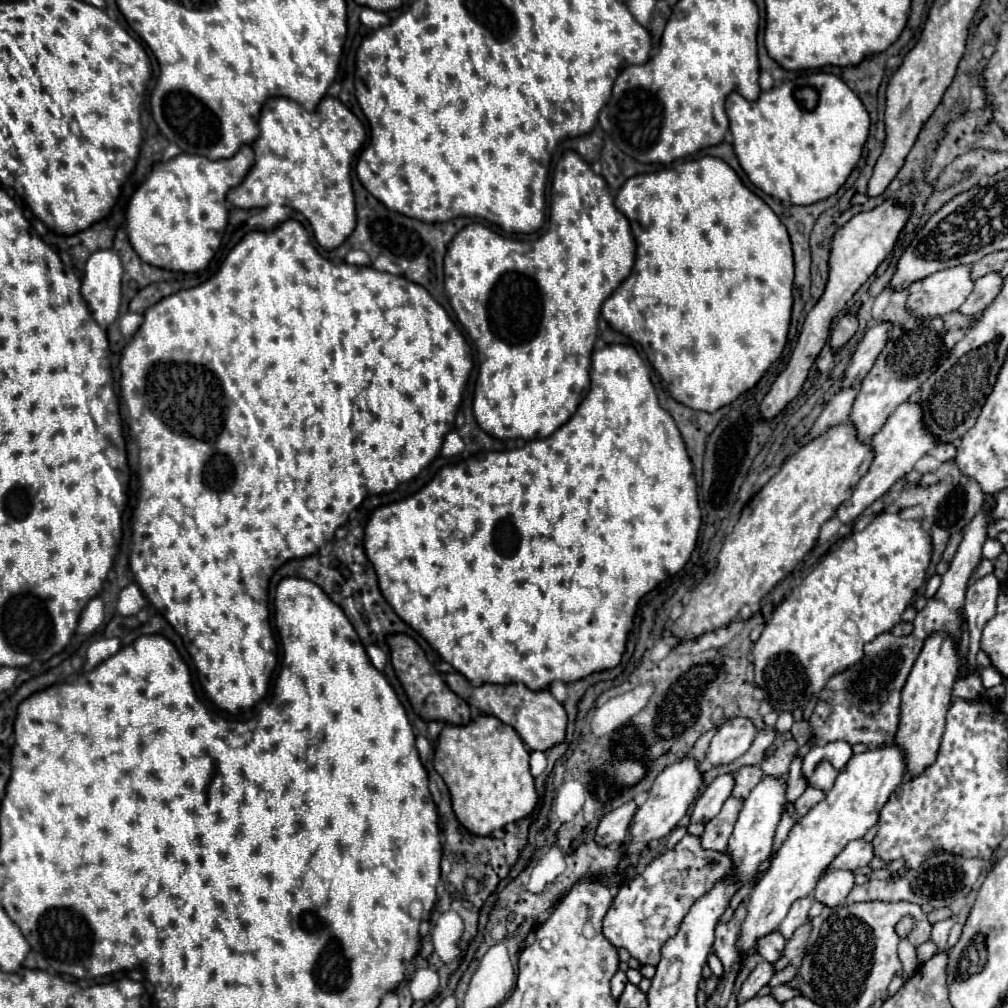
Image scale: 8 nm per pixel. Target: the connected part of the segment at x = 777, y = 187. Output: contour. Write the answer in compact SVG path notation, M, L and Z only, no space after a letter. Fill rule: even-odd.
M808 72L794 82L784 82L770 92L762 92L756 102L748 102L738 92L726 98L734 152L750 182L776 200L788 200L794 206L810 206L836 194L862 158L862 148L870 132L870 118L860 98L834 74Z

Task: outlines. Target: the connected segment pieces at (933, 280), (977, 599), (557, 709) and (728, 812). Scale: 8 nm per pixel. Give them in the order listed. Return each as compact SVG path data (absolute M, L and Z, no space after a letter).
M972 264L954 266L930 274L924 278L924 282L911 283L908 289L912 294L906 306L912 308L916 316L942 316L958 310L958 306L962 306L962 302L968 298L970 290L974 290L970 270Z
M988 574L968 586L966 602L964 602L964 616L968 622L970 632L970 646L968 646L968 668L972 674L978 672L976 654L980 650L980 636L984 624L996 614L996 598L1000 592L1000 582L994 574Z
M454 672L448 674L446 678L450 690L454 690L454 694L458 694L462 700L466 700L472 708L476 708L480 714L488 714L488 716L496 716L500 718L504 724L512 726L518 736L524 740L524 744L530 750L540 750L546 752L552 746L564 742L566 738L566 710L564 706L548 692L548 690L540 690L540 692L532 692L528 690L524 684L506 684L506 686L492 686L492 684L484 684L480 688L474 688L462 674Z
M728 798L722 806L722 812L706 822L706 830L702 834L702 846L712 848L712 850L726 850L726 842L734 830L734 822L738 820L738 814L742 810L740 798Z

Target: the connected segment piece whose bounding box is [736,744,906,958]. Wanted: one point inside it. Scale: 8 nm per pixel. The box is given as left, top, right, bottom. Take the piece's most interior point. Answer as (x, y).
(850, 809)

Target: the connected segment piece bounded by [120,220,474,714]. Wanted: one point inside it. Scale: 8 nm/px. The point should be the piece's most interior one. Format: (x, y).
(267, 403)

